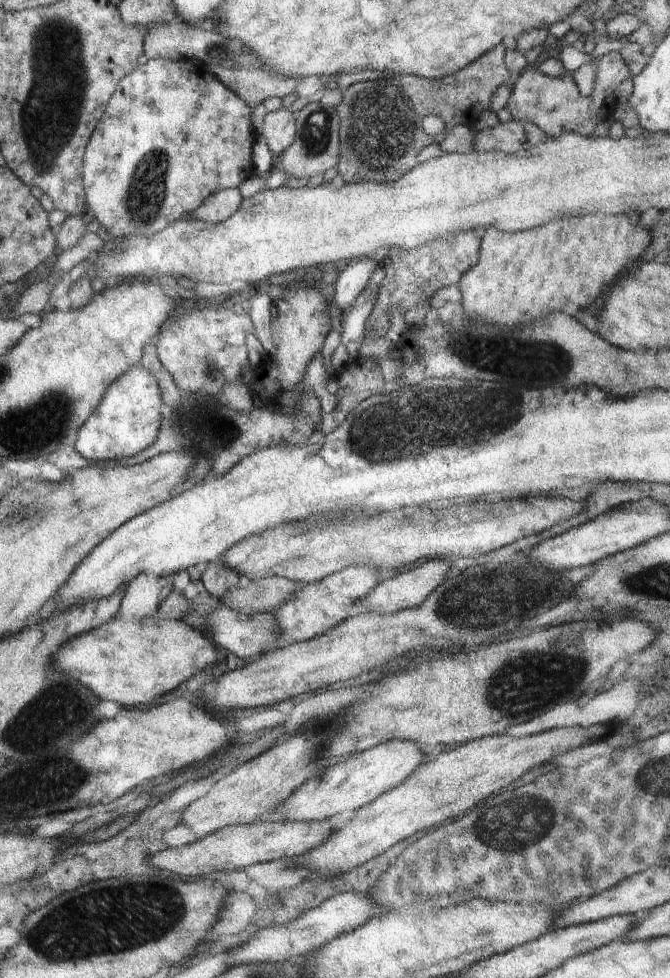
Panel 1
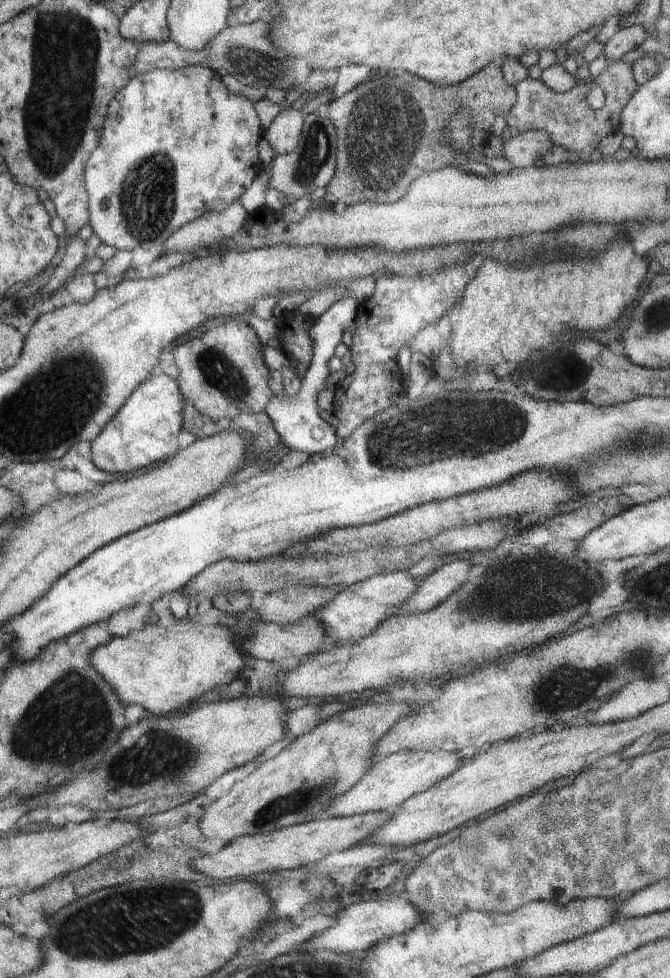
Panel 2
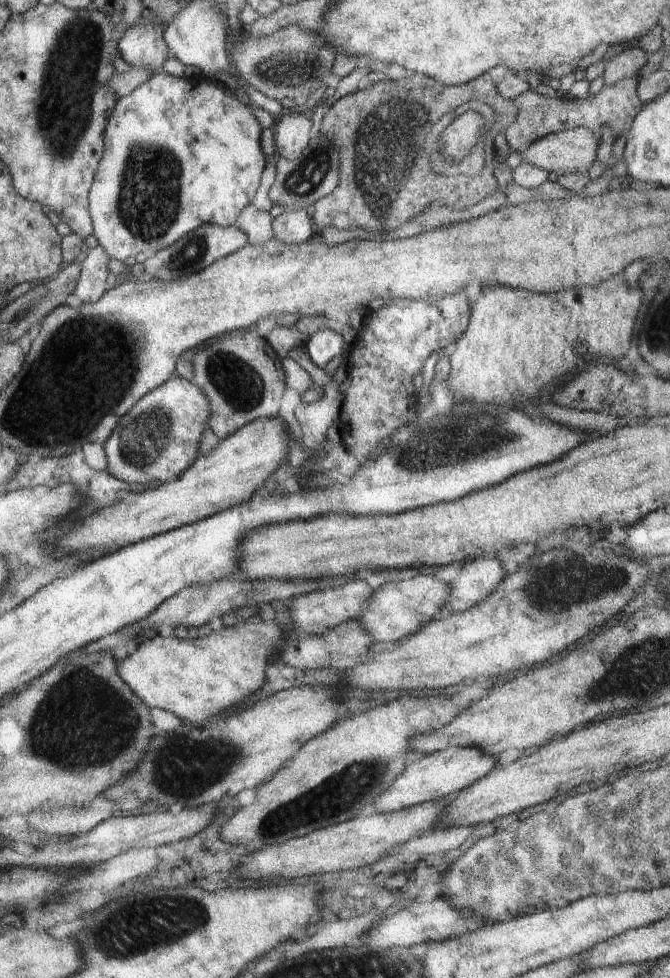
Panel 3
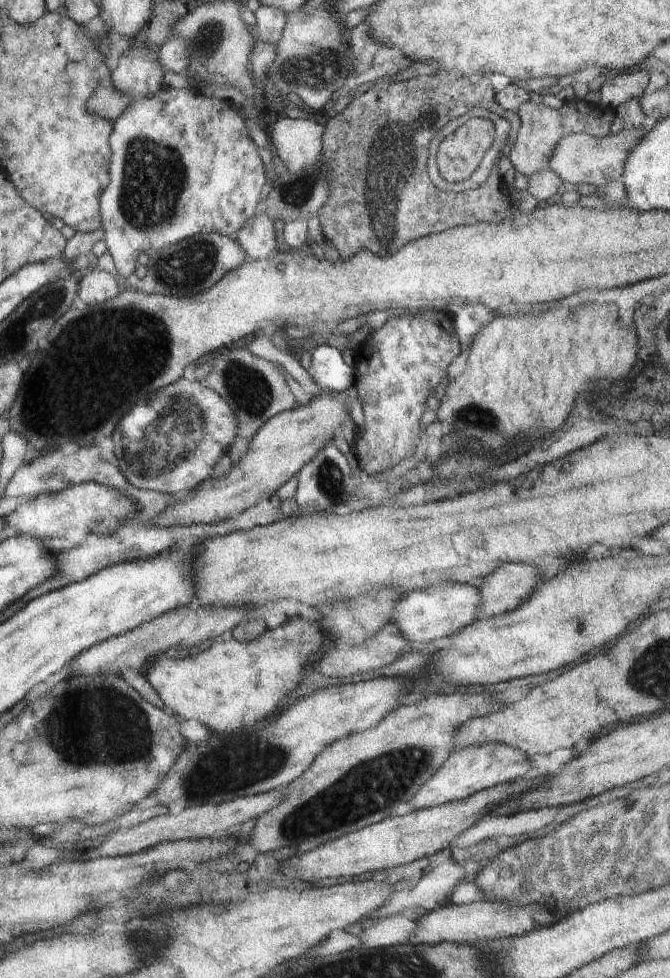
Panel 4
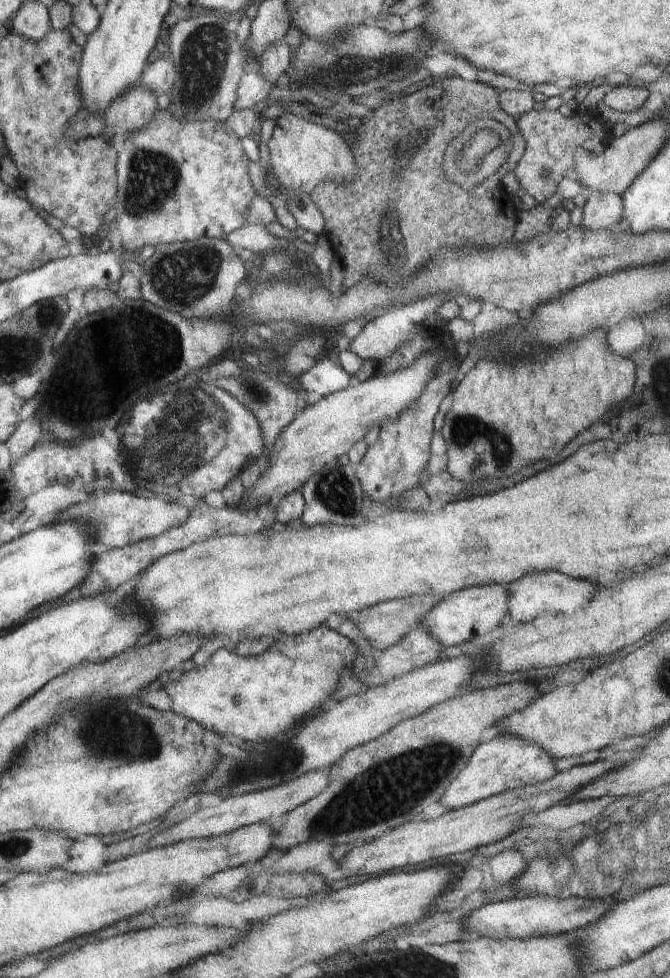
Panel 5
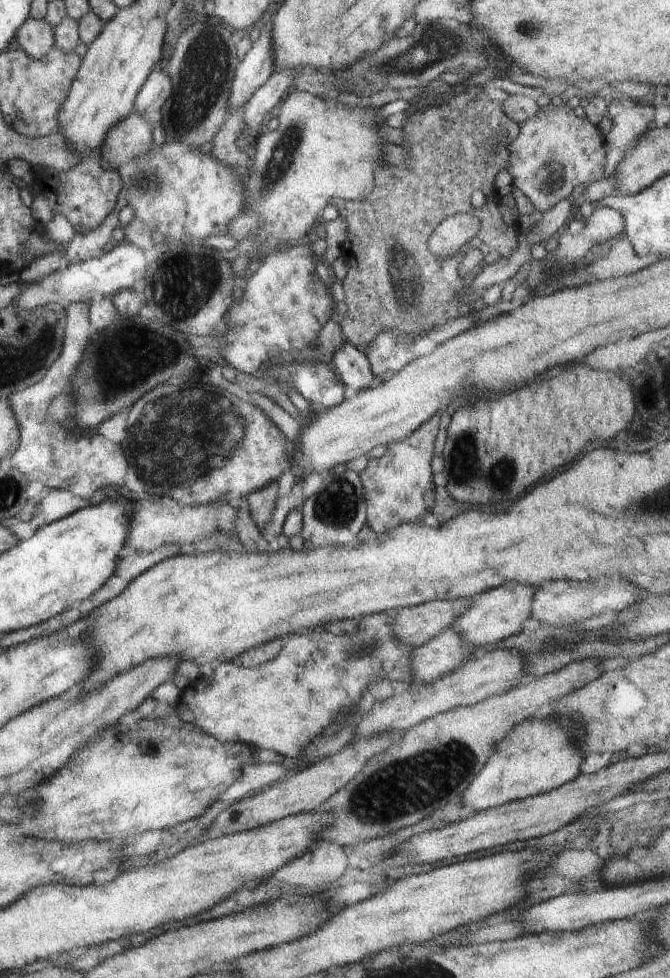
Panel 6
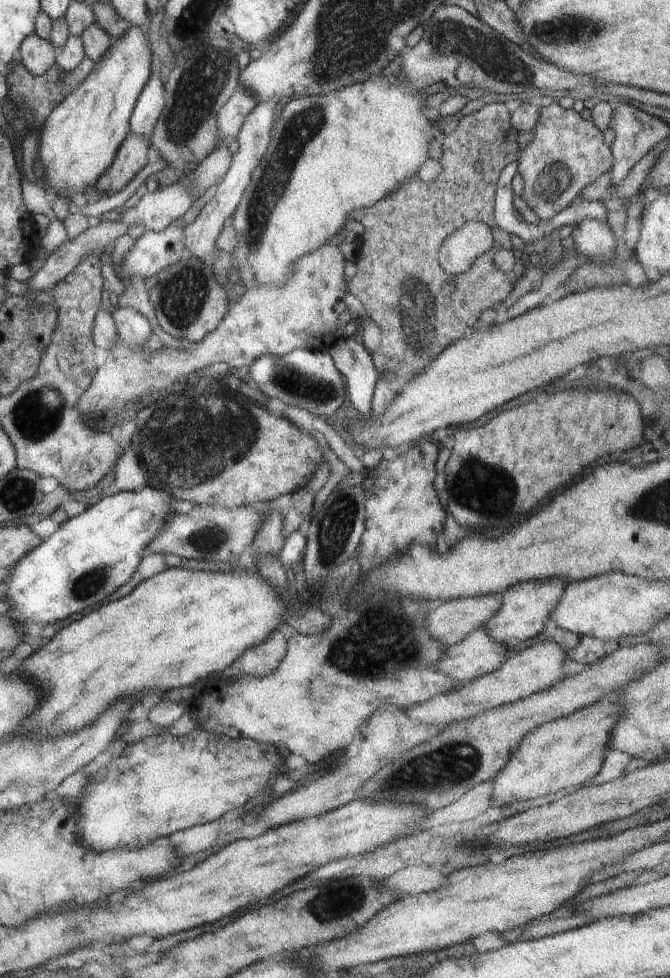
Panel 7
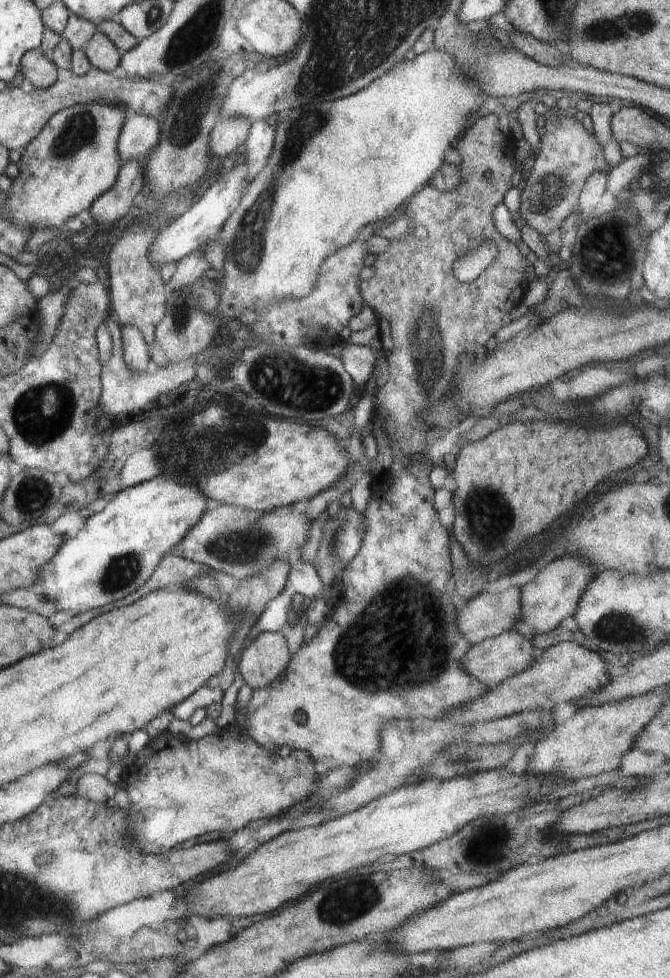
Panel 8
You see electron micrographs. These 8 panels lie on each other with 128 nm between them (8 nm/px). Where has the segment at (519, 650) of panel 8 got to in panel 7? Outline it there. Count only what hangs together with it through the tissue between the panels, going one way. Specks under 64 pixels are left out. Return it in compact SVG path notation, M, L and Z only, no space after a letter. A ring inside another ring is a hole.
M480 627L459 643L449 645L437 669L465 684L497 671L512 654L506 645L497 641L488 629Z

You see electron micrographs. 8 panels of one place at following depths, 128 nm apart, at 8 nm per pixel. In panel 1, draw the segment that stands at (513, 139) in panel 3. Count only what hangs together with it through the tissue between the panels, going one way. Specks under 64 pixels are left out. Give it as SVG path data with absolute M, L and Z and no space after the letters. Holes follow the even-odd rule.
M612 51L596 58L598 65L597 77L590 96L583 97L571 74L566 72L564 77L552 77L528 68L512 82L507 108L513 120L527 119L532 126L540 128L550 139L559 139L564 133L575 132L583 137L592 137L594 128L600 120L614 116L618 108L618 99L614 90L618 84L627 78L632 78L631 72L624 63L619 52Z

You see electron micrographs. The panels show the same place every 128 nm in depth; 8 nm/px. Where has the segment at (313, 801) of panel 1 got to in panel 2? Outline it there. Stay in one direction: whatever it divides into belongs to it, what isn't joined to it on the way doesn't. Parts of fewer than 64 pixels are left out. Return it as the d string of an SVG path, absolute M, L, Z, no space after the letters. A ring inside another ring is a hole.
M406 749L392 753L385 758L377 758L362 780L350 788L346 794L336 796L325 817L350 817L364 813L382 811L396 812L403 803L414 795L421 795L441 780L449 778L462 765L464 760L455 751L423 751Z

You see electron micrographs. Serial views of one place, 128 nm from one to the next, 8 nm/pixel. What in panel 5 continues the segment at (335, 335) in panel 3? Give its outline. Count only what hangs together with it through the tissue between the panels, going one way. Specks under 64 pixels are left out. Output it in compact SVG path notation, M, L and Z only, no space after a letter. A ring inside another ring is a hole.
M327 355L318 358L317 363L299 376L295 386L301 393L314 392L324 398L329 394L348 388L350 376L340 365L336 365Z

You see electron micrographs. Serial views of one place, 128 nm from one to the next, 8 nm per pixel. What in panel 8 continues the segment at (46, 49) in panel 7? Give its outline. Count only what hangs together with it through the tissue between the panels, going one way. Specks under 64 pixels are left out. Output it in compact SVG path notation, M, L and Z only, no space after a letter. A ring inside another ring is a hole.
M38 48L24 56L21 71L26 87L45 91L57 81L60 73L55 64Z

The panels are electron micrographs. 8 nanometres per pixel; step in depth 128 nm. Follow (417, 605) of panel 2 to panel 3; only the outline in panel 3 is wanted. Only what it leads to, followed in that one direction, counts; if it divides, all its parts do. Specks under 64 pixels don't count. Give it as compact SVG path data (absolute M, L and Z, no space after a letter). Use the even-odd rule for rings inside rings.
M498 557L464 564L460 574L448 582L451 584L451 597L437 613L438 616L463 613L477 607L498 588L507 574L507 568Z

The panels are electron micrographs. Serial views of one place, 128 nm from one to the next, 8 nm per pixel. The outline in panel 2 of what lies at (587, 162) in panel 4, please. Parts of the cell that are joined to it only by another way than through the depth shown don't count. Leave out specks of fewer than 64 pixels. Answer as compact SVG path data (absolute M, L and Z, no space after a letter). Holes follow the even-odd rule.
M526 130L526 132L516 132L510 140L505 141L502 152L508 162L528 168L532 164L543 164L544 154L548 154L553 145L546 132Z

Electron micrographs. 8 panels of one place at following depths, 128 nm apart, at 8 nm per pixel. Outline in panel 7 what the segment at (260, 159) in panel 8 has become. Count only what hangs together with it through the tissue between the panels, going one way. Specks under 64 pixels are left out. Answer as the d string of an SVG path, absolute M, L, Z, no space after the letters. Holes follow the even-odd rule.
M260 101L254 110L247 114L241 131L237 136L239 149L232 156L228 172L220 181L216 194L206 202L195 220L185 228L185 258L187 262L198 265L198 261L206 262L208 256L212 256L220 231L226 222L230 221L234 211L239 205L240 199L250 184L252 173L258 166L260 159L264 156L271 139L271 130L276 123L274 107L278 101Z

